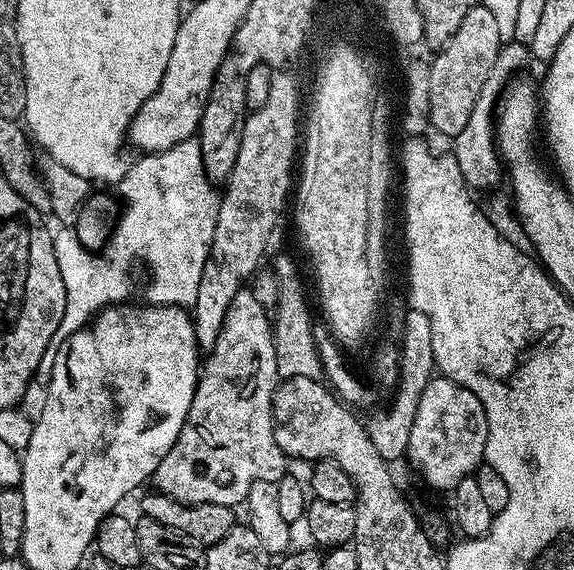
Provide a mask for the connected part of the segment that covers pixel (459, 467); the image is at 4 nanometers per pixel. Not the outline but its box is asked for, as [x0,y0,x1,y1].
[406,377,488,493]

